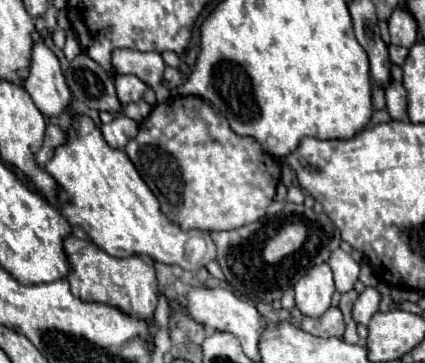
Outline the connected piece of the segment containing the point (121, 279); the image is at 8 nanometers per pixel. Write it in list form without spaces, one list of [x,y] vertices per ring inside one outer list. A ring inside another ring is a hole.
[[[73,235],[65,239],[65,253],[71,263],[71,273],[67,281],[71,283],[71,291],[75,297],[79,297],[81,301],[95,301],[117,307],[129,317],[143,319],[149,325],[153,325],[153,313],[157,309],[157,277],[155,269],[149,263],[145,263],[137,255],[125,259],[111,257],[105,251],[101,251],[95,243],[77,239]]]

